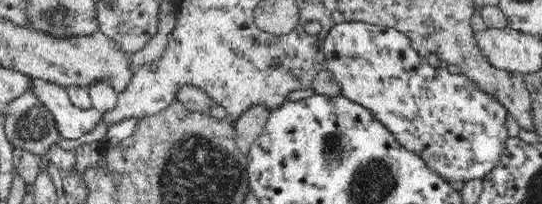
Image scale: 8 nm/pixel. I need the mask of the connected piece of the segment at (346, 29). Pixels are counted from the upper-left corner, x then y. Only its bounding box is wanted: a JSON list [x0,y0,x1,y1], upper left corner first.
[322,21,509,181]

